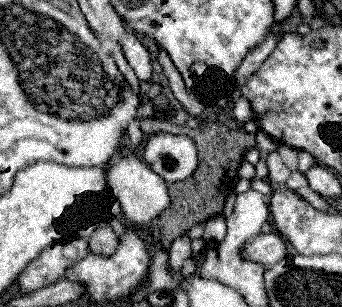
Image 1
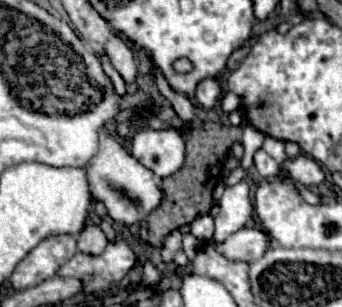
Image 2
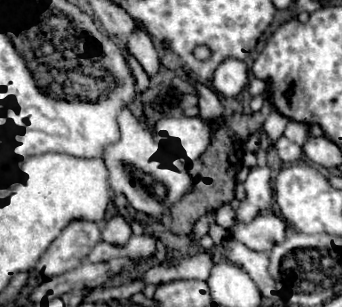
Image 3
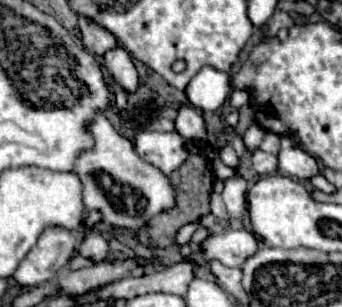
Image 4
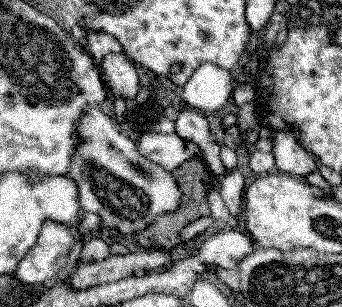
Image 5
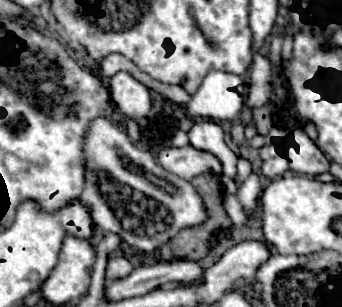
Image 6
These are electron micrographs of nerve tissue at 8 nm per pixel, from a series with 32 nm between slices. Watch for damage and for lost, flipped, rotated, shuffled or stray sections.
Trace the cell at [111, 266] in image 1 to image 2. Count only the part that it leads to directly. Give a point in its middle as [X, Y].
[97, 275]

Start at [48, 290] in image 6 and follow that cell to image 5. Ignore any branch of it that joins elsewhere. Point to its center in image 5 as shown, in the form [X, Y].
[48, 258]

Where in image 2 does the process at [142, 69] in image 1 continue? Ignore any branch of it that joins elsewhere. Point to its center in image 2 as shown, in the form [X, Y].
[121, 55]

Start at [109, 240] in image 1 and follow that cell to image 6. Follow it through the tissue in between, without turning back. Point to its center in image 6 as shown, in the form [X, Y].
[118, 268]

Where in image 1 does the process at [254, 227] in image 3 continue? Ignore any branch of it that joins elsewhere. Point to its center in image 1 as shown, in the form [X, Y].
[270, 249]

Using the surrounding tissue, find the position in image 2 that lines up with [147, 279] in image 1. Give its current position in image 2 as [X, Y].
[136, 276]

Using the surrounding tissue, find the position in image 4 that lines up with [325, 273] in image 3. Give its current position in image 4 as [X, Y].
[301, 287]

